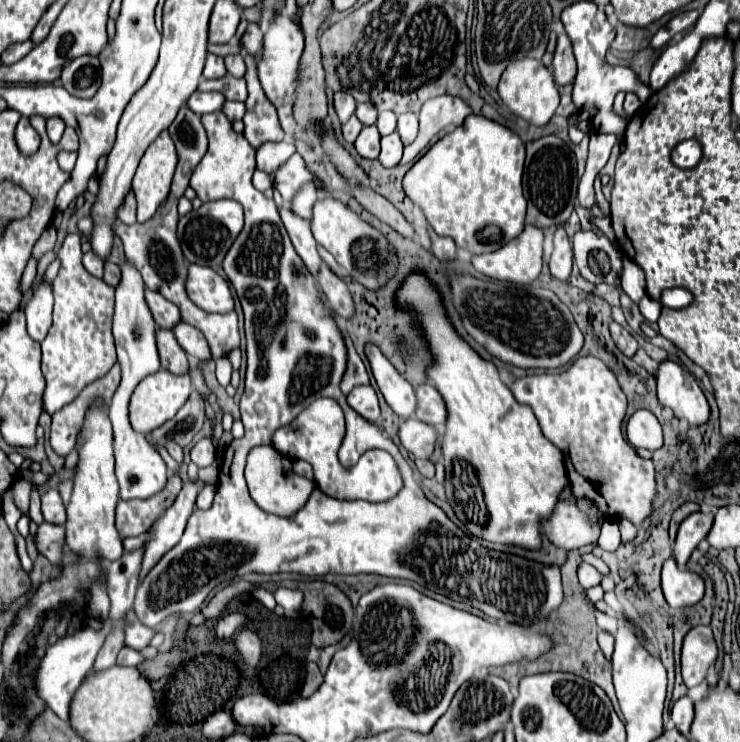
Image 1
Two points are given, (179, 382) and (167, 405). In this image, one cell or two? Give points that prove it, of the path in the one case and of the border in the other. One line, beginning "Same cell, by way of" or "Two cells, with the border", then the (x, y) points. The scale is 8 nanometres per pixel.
Same cell, by way of (168, 392)

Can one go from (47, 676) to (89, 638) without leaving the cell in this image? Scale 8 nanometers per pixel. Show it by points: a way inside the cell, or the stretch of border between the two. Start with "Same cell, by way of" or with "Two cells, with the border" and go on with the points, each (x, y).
Same cell, by way of (65, 655)

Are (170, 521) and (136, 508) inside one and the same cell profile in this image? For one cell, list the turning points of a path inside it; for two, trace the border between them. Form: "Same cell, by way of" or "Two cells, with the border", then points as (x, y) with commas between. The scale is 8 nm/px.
Two cells, with the border (144, 532), (174, 502)

